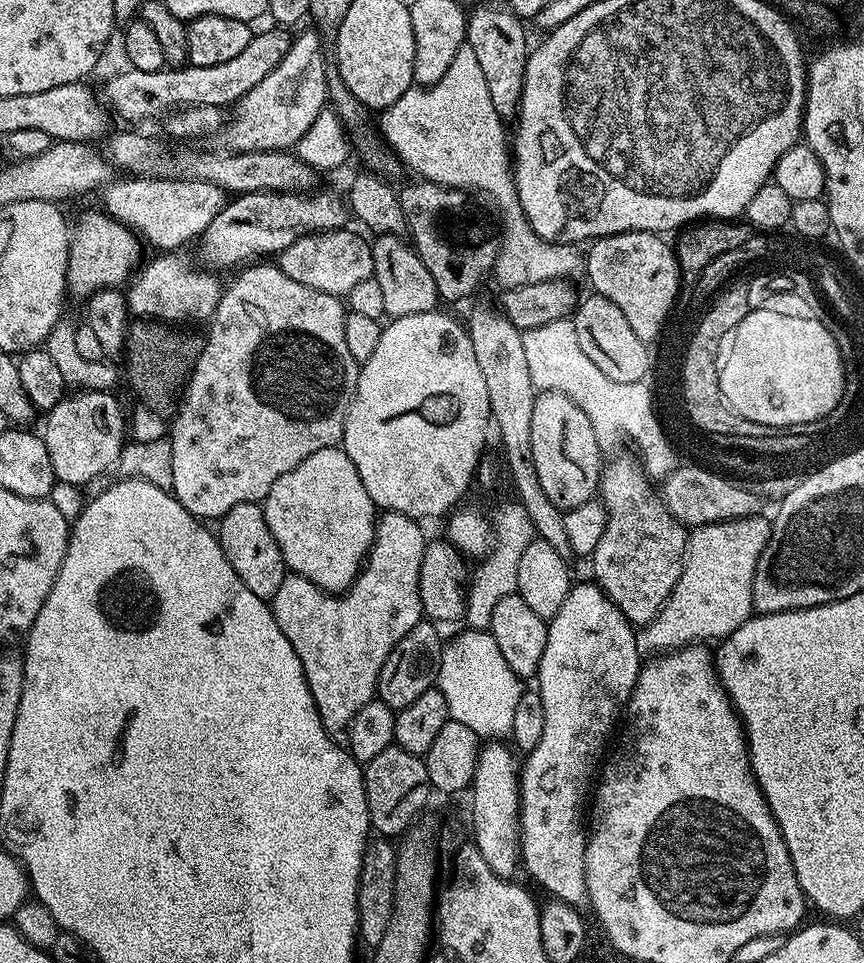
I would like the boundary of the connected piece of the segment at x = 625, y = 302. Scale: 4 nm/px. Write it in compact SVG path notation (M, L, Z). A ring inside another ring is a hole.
M619 232L613 236L601 236L589 243L586 248L586 268L588 280L592 283L591 291L602 298L610 298L618 310L622 310L626 322L638 334L638 338L654 336L661 325L665 313L677 307L676 295L682 289L680 268L676 265L676 254L671 243L663 235L655 232Z

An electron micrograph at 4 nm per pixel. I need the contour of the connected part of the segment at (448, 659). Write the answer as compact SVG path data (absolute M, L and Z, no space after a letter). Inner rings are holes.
M463 630L452 641L443 645L440 654L440 669L436 684L446 698L448 715L453 720L470 726L474 734L481 738L511 737L514 726L514 710L518 698L526 691L522 677L510 670L498 642L494 642L491 631Z

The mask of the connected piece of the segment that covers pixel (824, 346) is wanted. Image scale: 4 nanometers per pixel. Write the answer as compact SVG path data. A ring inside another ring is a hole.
M764 308L748 312L732 333L733 345L719 365L720 390L728 408L742 419L772 427L814 422L834 410L844 392L844 362L835 335L820 323L824 322L811 316L774 314Z

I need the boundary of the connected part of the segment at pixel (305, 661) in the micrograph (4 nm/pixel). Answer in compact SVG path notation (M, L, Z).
M384 512L377 519L376 541L372 543L372 549L368 552L368 559L365 560L364 567L356 576L356 581L347 590L339 594L323 592L317 584L310 582L305 576L286 574L282 578L282 586L278 586L278 594L274 594L274 598L270 602L274 622L278 622L278 630L282 630L282 634L286 634L286 642L290 642L290 646L294 646L294 654L298 654L298 662L302 662L302 670L306 674L310 694L318 706L318 714L322 718L324 728L330 734L337 734L336 732L340 732L340 734L347 733L350 722L354 722L354 714L358 714L358 710L362 710L362 706L366 706L366 702L370 702L376 696L376 683L386 658L390 658L390 650L394 650L394 646L398 646L398 642L402 642L402 638L406 638L406 634L410 634L410 630L414 630L414 626L421 623L424 610L422 602L419 600L419 571L422 565L426 537L424 538L424 532L420 528L423 527L406 514Z

